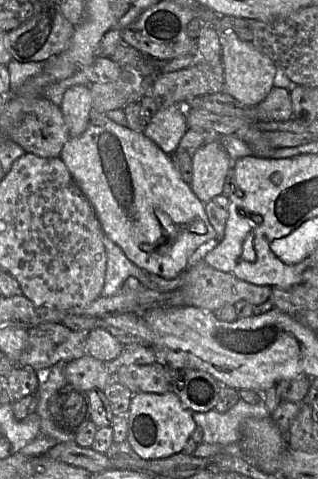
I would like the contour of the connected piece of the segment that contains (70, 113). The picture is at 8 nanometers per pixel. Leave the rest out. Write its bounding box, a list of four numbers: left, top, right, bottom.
[60,85,92,136]

